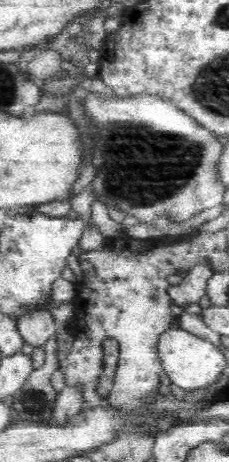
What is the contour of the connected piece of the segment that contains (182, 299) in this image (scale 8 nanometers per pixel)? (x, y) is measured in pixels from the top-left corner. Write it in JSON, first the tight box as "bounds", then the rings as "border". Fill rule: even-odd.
{"bounds":[167,264,212,305],"border":[[[199,264],[187,271],[182,281],[176,286],[169,286],[167,295],[173,305],[198,303],[205,295],[205,283],[212,276],[207,264]]]}

